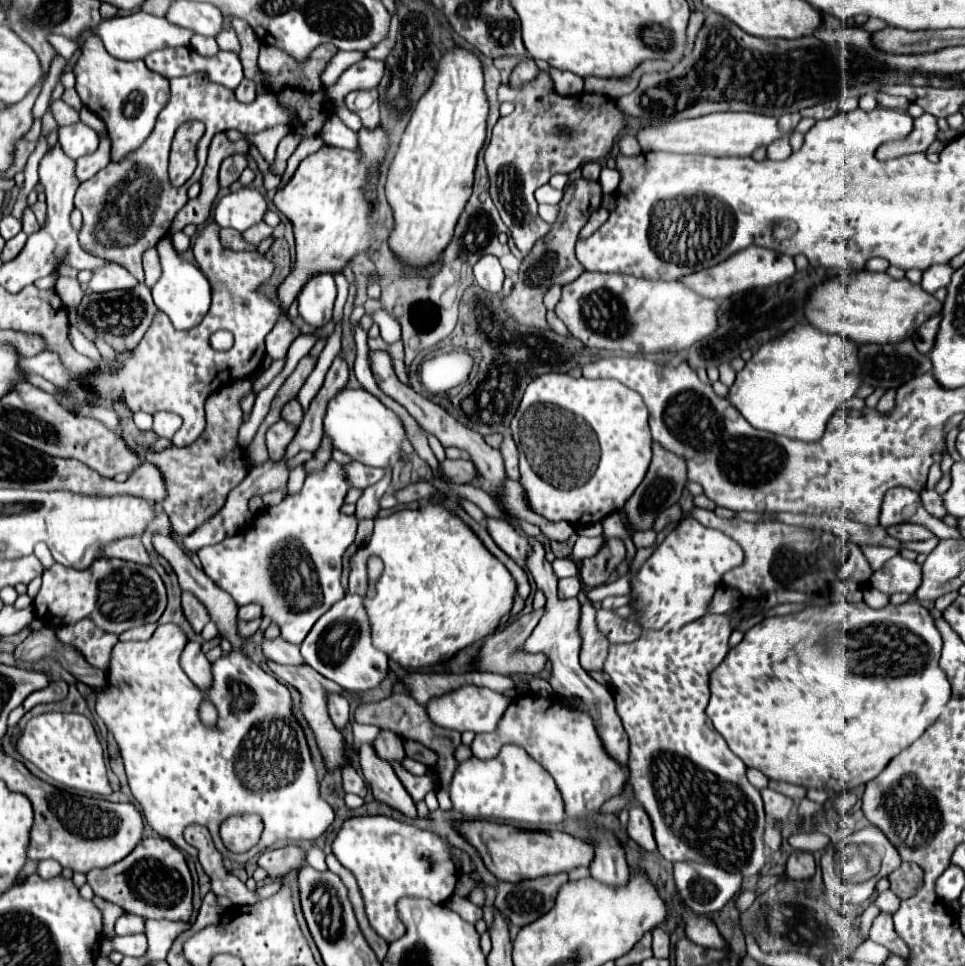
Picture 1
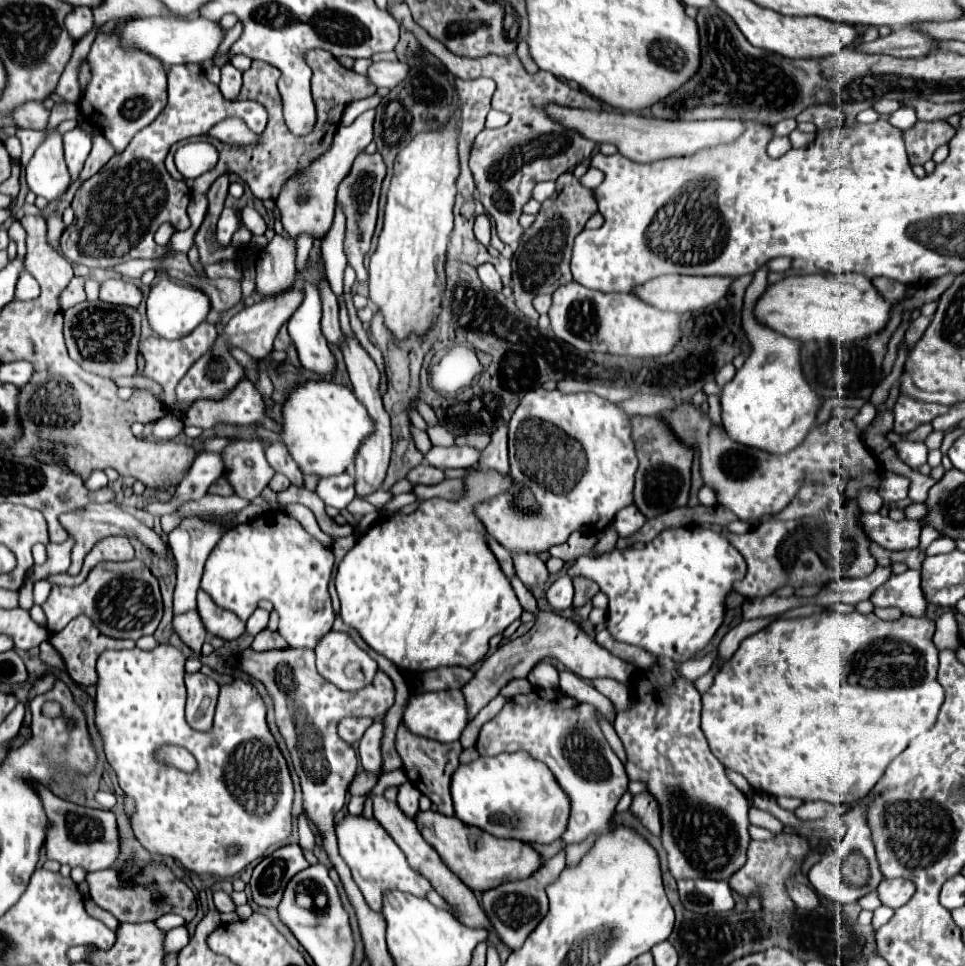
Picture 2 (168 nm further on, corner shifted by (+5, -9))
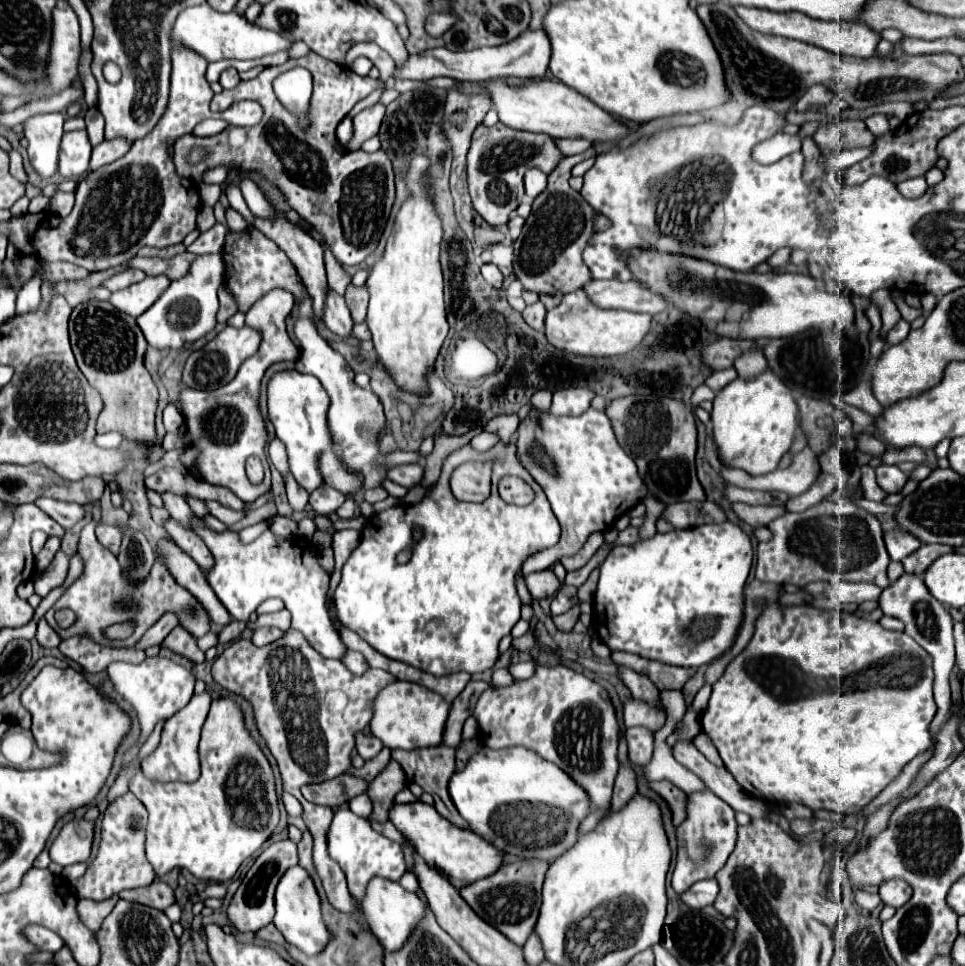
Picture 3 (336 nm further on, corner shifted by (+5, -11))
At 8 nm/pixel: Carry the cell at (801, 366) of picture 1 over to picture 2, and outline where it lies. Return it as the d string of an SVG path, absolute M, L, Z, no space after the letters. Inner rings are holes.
M763 265L753 275L744 294L741 319L751 342L751 356L737 370L735 378L721 390L721 420L733 440L751 448L787 454L799 446L813 428L821 402L815 388L803 378L801 342L761 326L754 315L755 304L767 287L768 275L767 267Z

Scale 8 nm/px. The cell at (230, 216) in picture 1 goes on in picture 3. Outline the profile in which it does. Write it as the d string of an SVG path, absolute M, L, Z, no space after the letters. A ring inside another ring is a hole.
M215 224L207 232L203 232L191 246L187 246L187 252L193 252L193 254L213 254L213 252L221 252L223 250L223 244L225 244L227 232L229 232L227 226Z

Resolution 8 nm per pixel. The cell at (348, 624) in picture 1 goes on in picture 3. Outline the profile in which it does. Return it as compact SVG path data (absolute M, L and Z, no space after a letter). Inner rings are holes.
M347 650L347 654L345 654L345 658L341 660L353 674L363 674L367 668L369 668L369 664L365 662L365 658L363 658L363 654L361 652L353 652L353 650Z

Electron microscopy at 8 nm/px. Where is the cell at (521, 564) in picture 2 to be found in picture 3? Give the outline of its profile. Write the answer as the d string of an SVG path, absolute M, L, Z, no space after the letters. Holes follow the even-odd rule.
M551 568L527 576L527 578L525 578L525 584L527 584L527 588L529 588L529 592L531 592L531 596L533 596L535 600L555 596L555 592L557 592L559 586L561 586L561 582L557 580L557 576L553 574Z

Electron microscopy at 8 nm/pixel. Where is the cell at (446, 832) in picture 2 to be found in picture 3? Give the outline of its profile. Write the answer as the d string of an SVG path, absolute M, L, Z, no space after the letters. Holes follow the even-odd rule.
M421 800L413 802L413 804L393 804L389 808L389 820L405 836L405 840L411 842L415 852L427 864L431 864L433 868L443 872L443 876L447 876L447 880L455 888L463 888L483 876L489 876L501 866L503 852L499 852L495 846L485 842L479 834L457 828L455 824L451 824L449 820L439 816L439 812L433 806L423 804Z

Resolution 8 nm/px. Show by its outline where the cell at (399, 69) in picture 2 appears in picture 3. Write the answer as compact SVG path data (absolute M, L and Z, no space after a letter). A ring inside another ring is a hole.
M527 30L517 40L495 46L495 48L479 48L471 52L451 52L447 48L435 48L425 50L421 54L409 56L409 60L395 70L393 78L389 78L389 84L393 84L395 78L413 78L413 80L429 80L435 76L449 76L455 80L469 80L469 82L481 82L489 78L543 78L549 66L551 56L551 42L547 40L547 32L543 30Z

